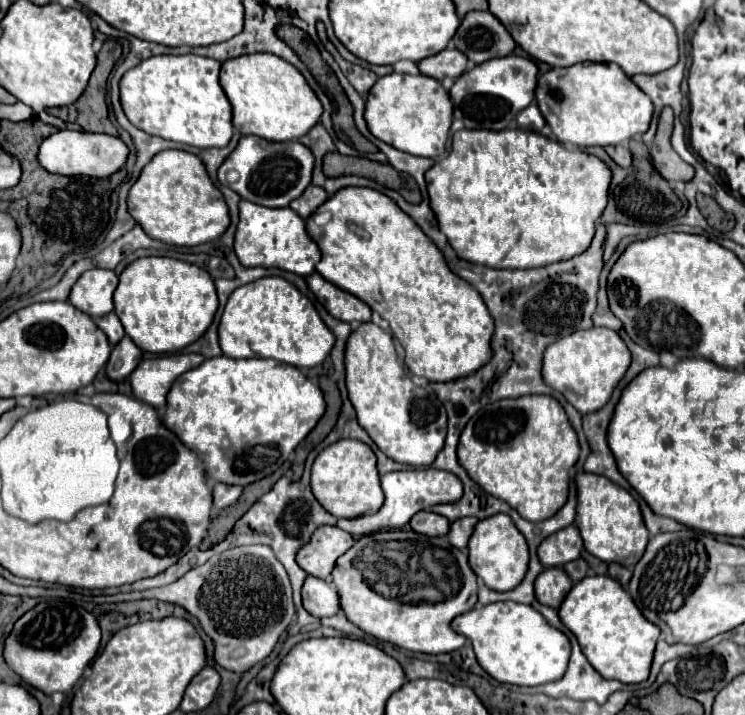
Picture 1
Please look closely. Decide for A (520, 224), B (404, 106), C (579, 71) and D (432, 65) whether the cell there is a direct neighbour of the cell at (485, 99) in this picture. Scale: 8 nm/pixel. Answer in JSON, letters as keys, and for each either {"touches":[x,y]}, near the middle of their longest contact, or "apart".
{"A":{"touches":[490,129]},"B":{"touches":[452,103]},"C":{"touches":[535,87]},"D":{"touches":[463,73]}}

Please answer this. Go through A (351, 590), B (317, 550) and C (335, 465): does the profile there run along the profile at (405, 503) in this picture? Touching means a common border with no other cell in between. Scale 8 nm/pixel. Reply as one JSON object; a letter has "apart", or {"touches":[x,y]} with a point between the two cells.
{"A":{"touches":[379,531]},"B":{"touches":[344,530]},"C":{"touches":[375,511]}}

